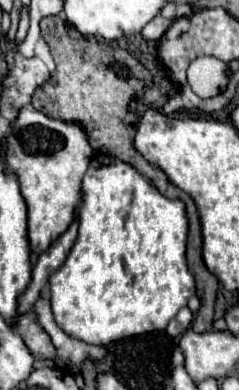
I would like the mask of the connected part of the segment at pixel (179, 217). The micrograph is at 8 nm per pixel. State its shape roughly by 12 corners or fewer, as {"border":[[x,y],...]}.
{"border":[[95,156],[49,278],[87,344],[165,330],[195,294],[187,216]]}

